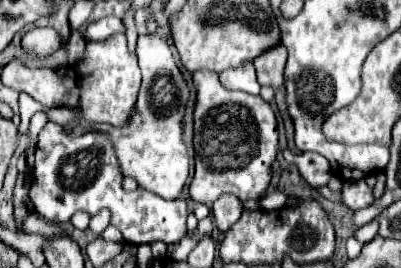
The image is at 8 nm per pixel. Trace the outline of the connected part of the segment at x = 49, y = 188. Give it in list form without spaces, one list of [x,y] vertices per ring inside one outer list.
[[[48,122],[46,128],[42,128],[42,132],[38,136],[38,146],[36,146],[36,164],[34,164],[34,172],[32,172],[30,200],[34,204],[34,210],[38,210],[38,214],[44,220],[54,222],[54,224],[64,224],[64,222],[70,222],[70,218],[76,212],[86,212],[92,218],[100,210],[110,210],[110,224],[116,226],[124,234],[124,240],[128,244],[138,246],[138,244],[152,244],[158,240],[162,240],[166,244],[176,244],[178,240],[182,240],[182,236],[186,236],[186,218],[188,218],[186,200],[182,200],[182,198],[164,200],[144,188],[126,192],[122,180],[124,180],[124,176],[120,172],[114,144],[108,134],[90,132],[80,138],[70,138],[70,136],[62,134],[58,124]]]

